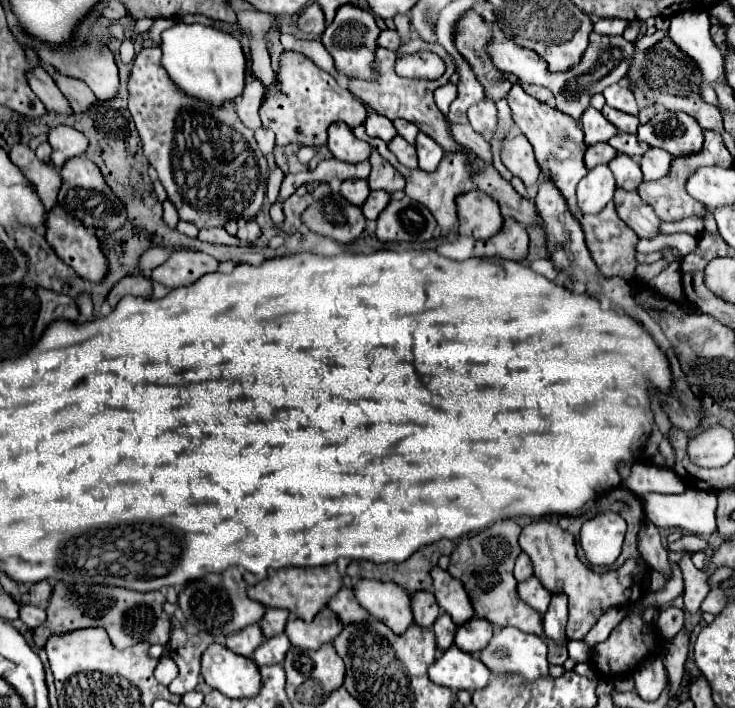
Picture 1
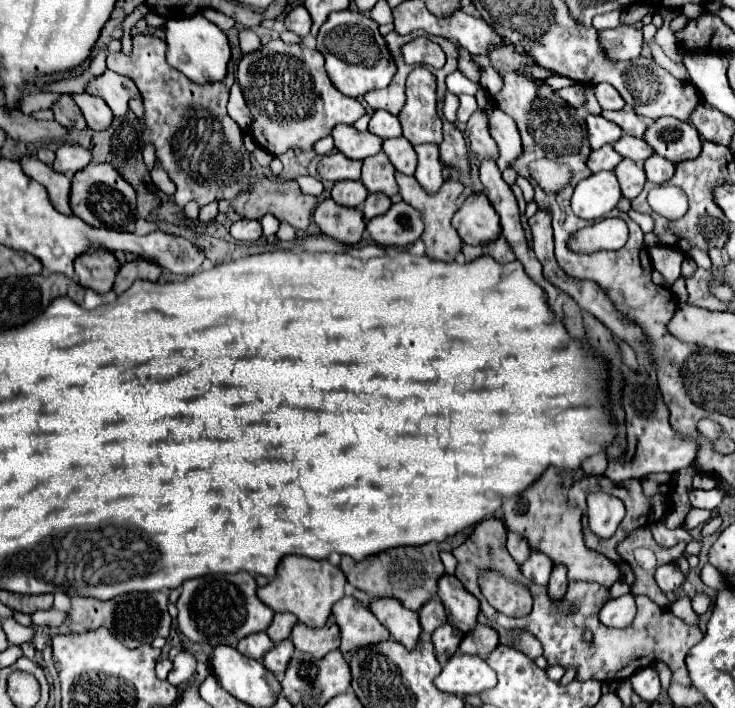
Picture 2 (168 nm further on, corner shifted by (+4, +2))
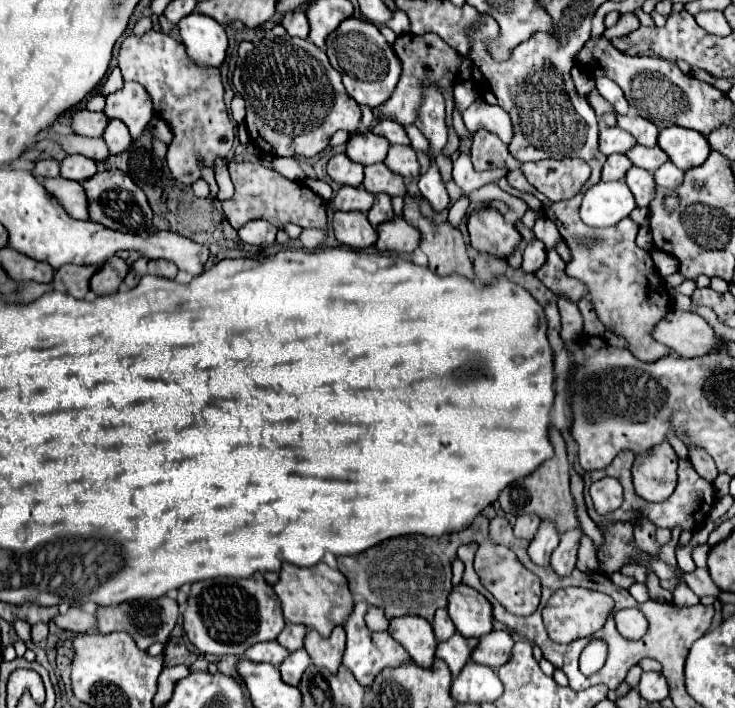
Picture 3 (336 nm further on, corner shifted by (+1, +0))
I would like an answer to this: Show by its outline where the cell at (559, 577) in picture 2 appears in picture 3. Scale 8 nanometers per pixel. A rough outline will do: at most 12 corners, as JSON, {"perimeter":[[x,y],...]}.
{"perimeter":[[581,526],[567,530],[551,554],[551,568],[567,576],[575,568]]}

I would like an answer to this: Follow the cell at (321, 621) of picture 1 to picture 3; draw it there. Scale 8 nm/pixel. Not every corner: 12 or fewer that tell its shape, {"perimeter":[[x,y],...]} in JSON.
{"perimeter":[[311,630],[305,650],[315,666],[337,672],[345,650],[345,630],[331,638]]}

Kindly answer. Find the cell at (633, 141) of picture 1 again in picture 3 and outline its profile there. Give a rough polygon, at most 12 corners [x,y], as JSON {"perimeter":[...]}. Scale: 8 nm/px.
{"perimeter":[[639,144],[627,152],[635,166],[653,174],[669,160],[659,146]]}

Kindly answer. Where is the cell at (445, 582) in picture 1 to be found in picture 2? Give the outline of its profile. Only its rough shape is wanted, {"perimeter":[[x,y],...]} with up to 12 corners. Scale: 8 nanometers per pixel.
{"perimeter":[[456,576],[438,580],[448,622],[470,632],[480,604]]}

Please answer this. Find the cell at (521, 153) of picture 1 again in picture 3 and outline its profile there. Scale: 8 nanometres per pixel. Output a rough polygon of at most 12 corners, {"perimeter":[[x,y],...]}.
{"perimeter":[[473,102],[463,112],[471,132],[485,128],[505,144],[513,134],[501,106]]}

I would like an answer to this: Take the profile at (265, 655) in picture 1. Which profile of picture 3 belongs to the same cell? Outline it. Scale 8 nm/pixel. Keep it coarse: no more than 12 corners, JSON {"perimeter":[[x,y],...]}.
{"perimeter":[[305,650],[291,652],[279,666],[283,682],[299,686],[311,660]]}

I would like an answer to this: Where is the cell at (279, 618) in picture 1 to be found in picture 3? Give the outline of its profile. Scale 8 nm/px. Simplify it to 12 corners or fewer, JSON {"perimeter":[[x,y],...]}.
{"perimeter":[[287,624],[277,642],[295,652],[303,648],[307,628]]}

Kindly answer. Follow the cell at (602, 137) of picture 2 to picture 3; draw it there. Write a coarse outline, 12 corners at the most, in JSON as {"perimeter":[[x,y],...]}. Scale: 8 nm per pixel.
{"perimeter":[[603,126],[599,150],[605,156],[627,154],[637,144],[631,134]]}

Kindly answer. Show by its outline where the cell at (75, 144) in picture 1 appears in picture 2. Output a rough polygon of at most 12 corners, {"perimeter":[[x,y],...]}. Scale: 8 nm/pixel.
{"perimeter":[[62,144],[52,168],[74,174],[92,156],[80,144]]}

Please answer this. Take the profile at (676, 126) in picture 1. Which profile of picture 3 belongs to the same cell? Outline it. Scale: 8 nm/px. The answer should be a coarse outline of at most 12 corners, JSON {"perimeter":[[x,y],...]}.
{"perimeter":[[681,126],[661,130],[659,148],[681,170],[701,166],[707,136]]}

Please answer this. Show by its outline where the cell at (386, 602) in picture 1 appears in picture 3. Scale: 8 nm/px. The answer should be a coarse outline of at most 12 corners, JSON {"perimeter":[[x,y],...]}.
{"perimeter":[[419,616],[389,622],[389,634],[415,664],[435,662],[437,638]]}

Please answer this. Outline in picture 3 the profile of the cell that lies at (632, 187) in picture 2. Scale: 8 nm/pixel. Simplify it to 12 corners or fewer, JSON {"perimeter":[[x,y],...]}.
{"perimeter":[[633,166],[625,182],[639,208],[655,198],[655,180]]}

